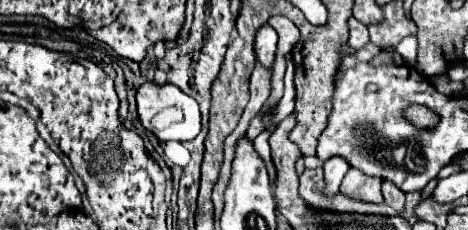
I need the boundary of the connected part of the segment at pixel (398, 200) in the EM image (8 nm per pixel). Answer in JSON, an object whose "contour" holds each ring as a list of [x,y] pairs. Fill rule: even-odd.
{"contour":[[[389,181],[383,183],[383,197],[385,197],[385,203],[391,205],[397,213],[405,209],[405,193],[401,189],[395,189],[395,185],[391,185]]]}

